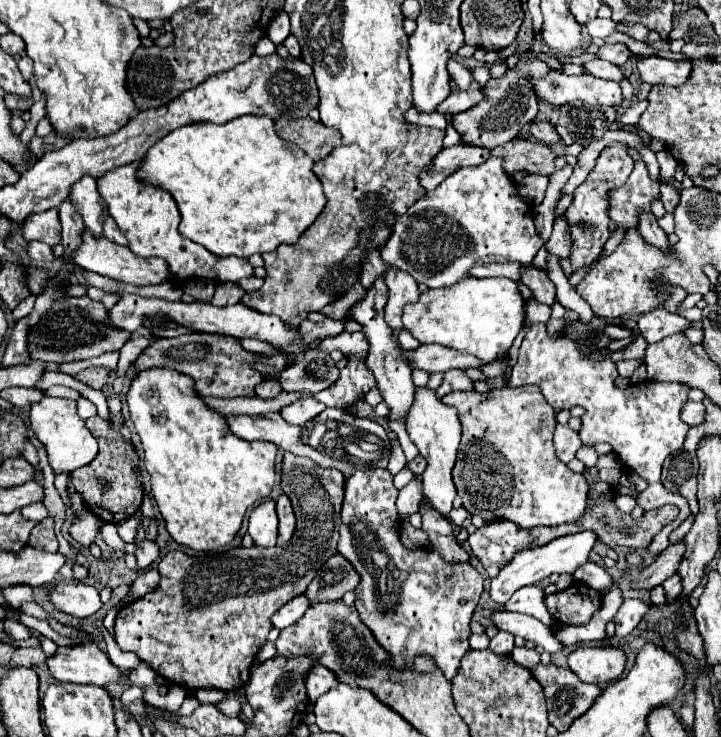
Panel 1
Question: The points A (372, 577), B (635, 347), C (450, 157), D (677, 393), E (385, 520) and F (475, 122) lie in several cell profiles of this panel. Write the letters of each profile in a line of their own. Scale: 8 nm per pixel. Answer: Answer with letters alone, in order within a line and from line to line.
A E
B
C
D
F

